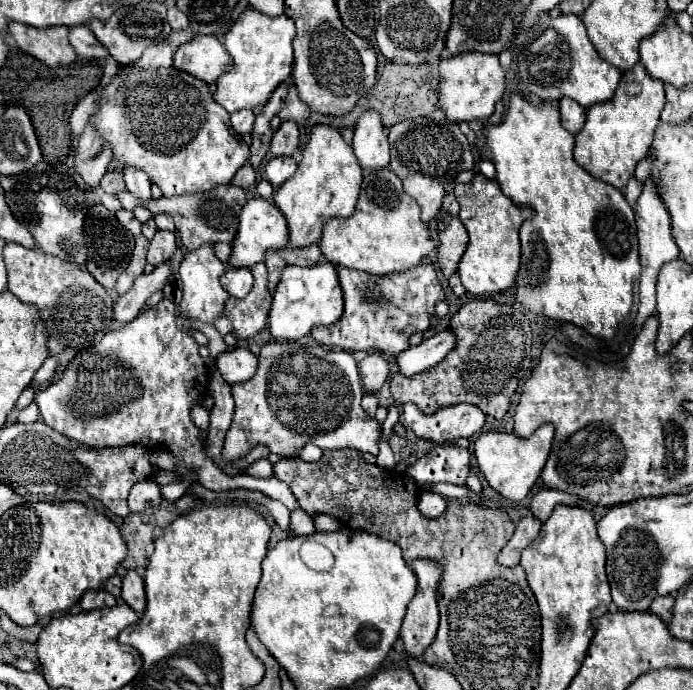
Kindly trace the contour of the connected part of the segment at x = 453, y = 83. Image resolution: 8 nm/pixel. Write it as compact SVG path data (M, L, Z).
M466 52L460 56L440 60L440 82L438 82L438 102L436 108L456 124L470 120L484 120L492 116L494 104L504 96L504 70L496 54Z

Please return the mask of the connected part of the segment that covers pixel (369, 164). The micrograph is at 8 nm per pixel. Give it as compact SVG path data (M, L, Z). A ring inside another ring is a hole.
M364 112L354 128L354 154L364 172L378 172L390 166L390 148L378 112Z

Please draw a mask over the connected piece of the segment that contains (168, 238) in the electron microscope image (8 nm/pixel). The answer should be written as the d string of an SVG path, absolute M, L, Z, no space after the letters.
M158 230L156 236L150 240L148 262L150 262L152 266L158 266L158 264L170 260L174 252L176 252L176 238L174 238L174 234L172 234L172 232Z

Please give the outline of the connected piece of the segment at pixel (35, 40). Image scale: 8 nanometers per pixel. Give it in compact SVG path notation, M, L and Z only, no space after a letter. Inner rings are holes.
M12 22L10 34L16 40L18 48L38 58L48 68L56 66L68 66L76 60L74 48L68 40L66 26L52 26L52 28L34 28L26 24Z

